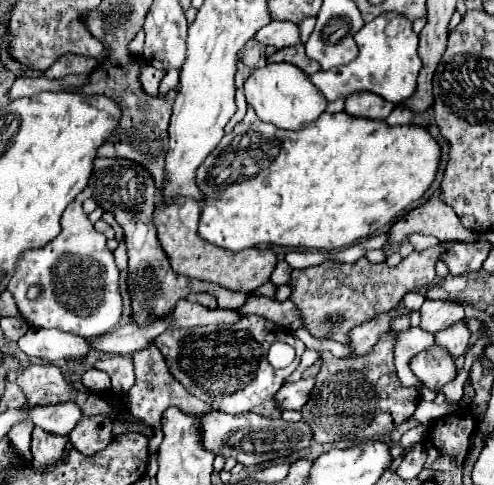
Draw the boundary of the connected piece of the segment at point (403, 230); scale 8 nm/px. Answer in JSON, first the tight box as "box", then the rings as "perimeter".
{"box":[384,190,478,252],"perimeter":[[[440,190],[432,194],[432,198],[404,214],[390,230],[388,230],[388,244],[384,252],[396,250],[400,242],[404,242],[412,232],[418,234],[432,234],[440,242],[458,240],[458,242],[474,242],[478,236],[474,232],[468,232],[458,216],[450,210],[450,206],[440,198]]]}

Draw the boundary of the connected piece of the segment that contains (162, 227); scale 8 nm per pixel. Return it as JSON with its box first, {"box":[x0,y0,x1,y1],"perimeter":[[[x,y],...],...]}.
{"box":[152,198,276,294],"perimeter":[[[176,198],[176,202],[168,202],[168,206],[158,204],[154,210],[152,222],[156,226],[160,246],[166,252],[174,272],[208,280],[208,282],[220,284],[222,288],[238,290],[246,294],[270,280],[270,274],[276,266],[276,254],[270,248],[266,250],[252,248],[252,250],[242,250],[242,252],[230,252],[230,250],[218,248],[214,244],[204,242],[198,236],[196,232],[198,220],[200,220],[200,202],[192,202],[192,198]]]}

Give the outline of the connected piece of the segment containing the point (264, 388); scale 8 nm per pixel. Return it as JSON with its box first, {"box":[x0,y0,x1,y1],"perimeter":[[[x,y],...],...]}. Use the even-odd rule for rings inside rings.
{"box":[154,316,306,420],"perimeter":[[[244,316],[240,322],[216,330],[166,330],[154,344],[164,354],[170,374],[202,402],[208,402],[212,408],[226,414],[256,412],[266,418],[272,418],[274,414],[274,420],[282,416],[282,410],[276,408],[276,392],[298,368],[300,356],[306,348],[288,328],[276,326],[262,316]],[[272,342],[290,344],[296,350],[296,360],[282,370],[272,368],[266,360]]]}

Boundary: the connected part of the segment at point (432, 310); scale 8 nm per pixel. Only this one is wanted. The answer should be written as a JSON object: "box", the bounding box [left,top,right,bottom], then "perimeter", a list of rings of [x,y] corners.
{"box":[420,300,464,334],"perimeter":[[[426,300],[420,308],[420,328],[436,334],[448,326],[454,326],[464,318],[464,308],[454,302],[440,302],[440,300]]]}

